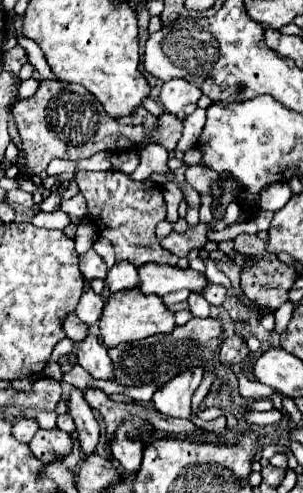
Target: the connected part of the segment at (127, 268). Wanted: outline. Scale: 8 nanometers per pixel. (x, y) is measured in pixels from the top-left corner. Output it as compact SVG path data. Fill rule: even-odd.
M117 263L109 269L107 277L105 277L105 287L103 287L103 293L101 297L107 301L115 291L121 291L121 289L133 289L135 285L139 283L139 277L137 277L137 267L133 267L131 263Z

